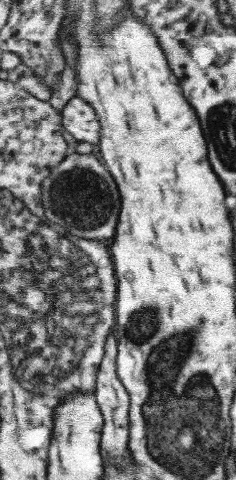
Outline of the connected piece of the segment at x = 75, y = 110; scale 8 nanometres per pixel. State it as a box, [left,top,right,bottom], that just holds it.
[62,95,102,143]

